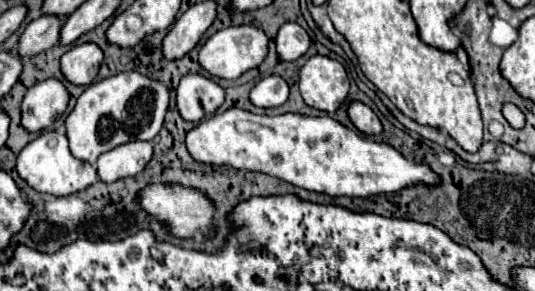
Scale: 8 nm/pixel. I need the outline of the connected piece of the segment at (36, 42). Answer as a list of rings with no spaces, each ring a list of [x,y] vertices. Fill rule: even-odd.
[[[40,16],[38,20],[30,22],[20,40],[18,40],[18,50],[16,54],[20,58],[36,56],[48,48],[54,48],[60,40],[60,18],[56,16]]]

